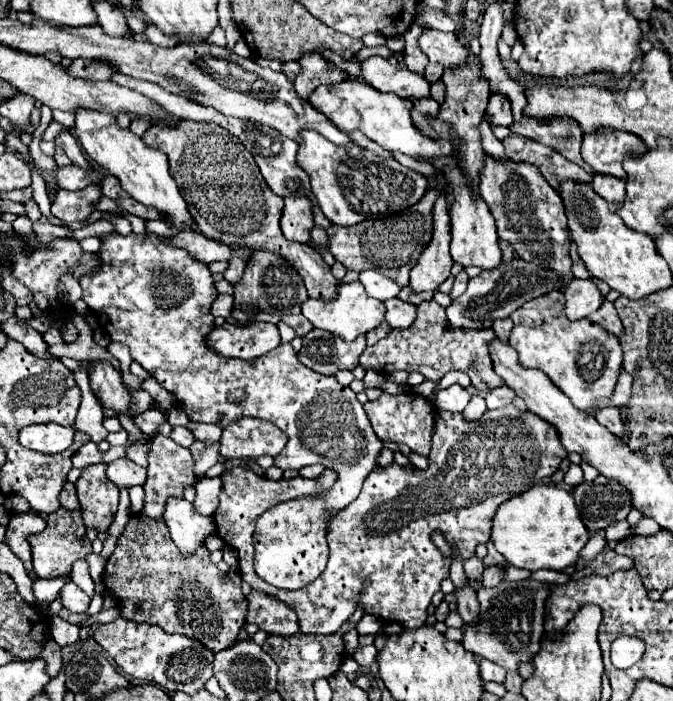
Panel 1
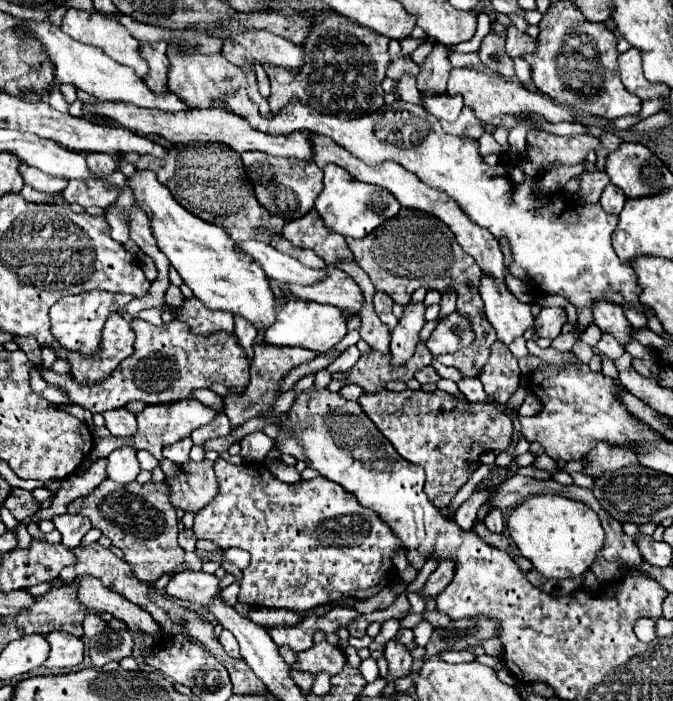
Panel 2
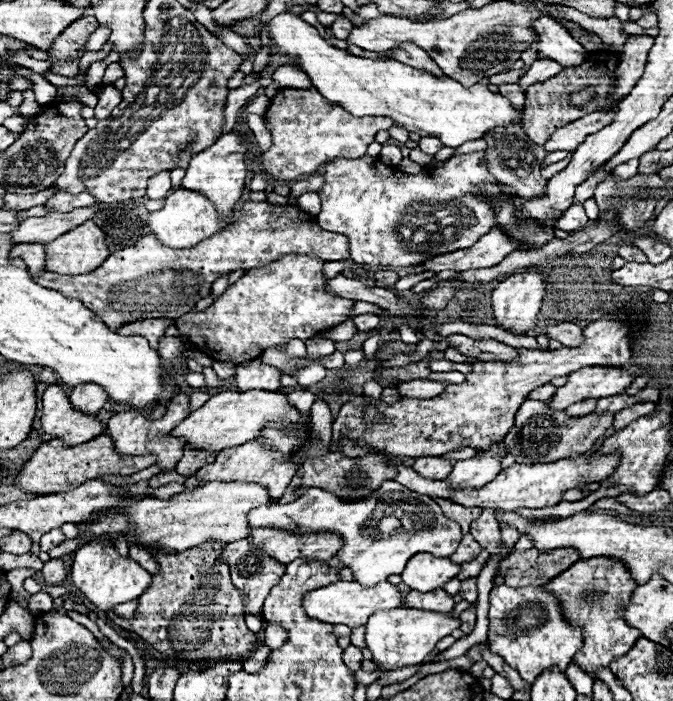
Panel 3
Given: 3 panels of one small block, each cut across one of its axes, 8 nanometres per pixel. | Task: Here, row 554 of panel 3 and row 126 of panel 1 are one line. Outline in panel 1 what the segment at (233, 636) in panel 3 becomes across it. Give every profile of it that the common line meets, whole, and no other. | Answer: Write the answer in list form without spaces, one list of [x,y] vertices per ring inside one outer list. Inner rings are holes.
[[[180,122],[178,126],[154,124],[142,140],[162,150],[170,158],[170,174],[176,180],[188,212],[198,224],[198,230],[222,244],[244,246],[250,250],[268,250],[282,254],[304,278],[308,296],[316,300],[334,300],[338,280],[332,276],[330,266],[308,244],[290,242],[280,232],[282,198],[276,196],[264,182],[252,154],[244,144],[218,124],[206,122]],[[170,132],[184,136],[184,140],[170,140]]]

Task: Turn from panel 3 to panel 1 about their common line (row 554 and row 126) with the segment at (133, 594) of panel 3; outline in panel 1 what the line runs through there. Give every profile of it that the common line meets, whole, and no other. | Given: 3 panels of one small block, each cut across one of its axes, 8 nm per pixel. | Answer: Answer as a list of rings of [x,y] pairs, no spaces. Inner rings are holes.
[[[76,110],[76,138],[86,150],[86,154],[108,174],[116,176],[124,190],[144,206],[154,206],[158,212],[166,214],[172,226],[182,226],[184,230],[196,230],[192,216],[186,210],[186,202],[178,192],[174,178],[168,172],[168,156],[160,150],[154,150],[142,142],[130,128],[120,128],[116,116],[110,112],[96,112],[96,110]]]

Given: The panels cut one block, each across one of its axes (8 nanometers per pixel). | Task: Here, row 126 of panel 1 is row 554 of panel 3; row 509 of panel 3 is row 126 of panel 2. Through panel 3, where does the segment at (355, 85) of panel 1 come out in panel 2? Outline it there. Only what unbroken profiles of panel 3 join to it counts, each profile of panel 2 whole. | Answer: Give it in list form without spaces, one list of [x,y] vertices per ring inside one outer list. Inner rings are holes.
[[[244,90],[226,96],[224,102],[234,114],[246,118],[254,128],[262,132],[290,134],[296,130],[310,130],[332,138],[336,144],[344,146],[366,164],[378,166],[386,160],[392,160],[404,166],[426,186],[438,188],[454,198],[462,212],[466,212],[468,218],[478,226],[490,230],[496,240],[508,240],[512,252],[510,274],[524,282],[532,292],[536,290],[538,294],[564,296],[578,310],[592,310],[596,306],[596,300],[610,300],[610,304],[636,308],[642,314],[650,310],[644,308],[644,304],[638,300],[640,286],[634,270],[628,264],[622,264],[612,248],[610,236],[618,224],[618,216],[606,214],[600,204],[572,206],[562,192],[536,194],[534,190],[542,176],[548,172],[548,166],[572,166],[584,162],[586,154],[600,146],[600,140],[594,136],[556,136],[548,132],[528,132],[526,160],[504,160],[496,166],[488,166],[478,154],[478,142],[444,134],[436,116],[400,98],[390,106],[380,108],[380,112],[358,120],[324,116],[298,100],[290,102],[288,108],[274,114],[272,120],[262,120],[256,104],[248,100]]]

